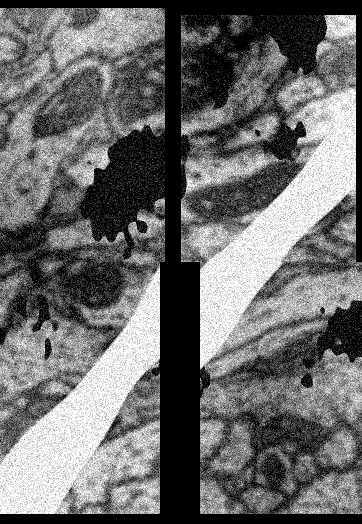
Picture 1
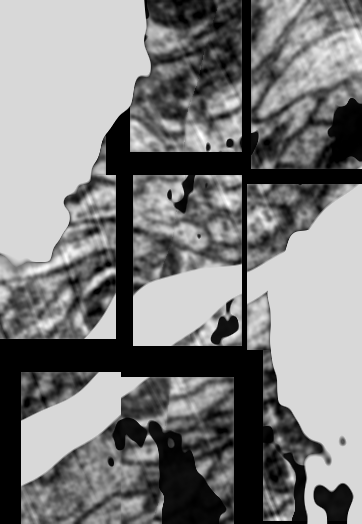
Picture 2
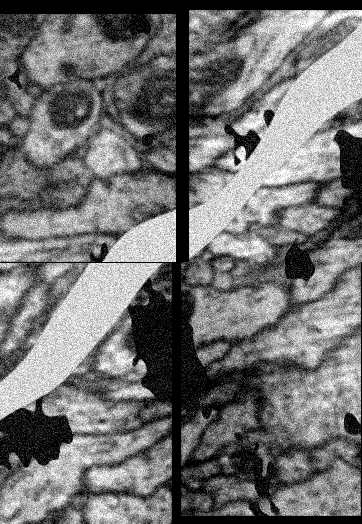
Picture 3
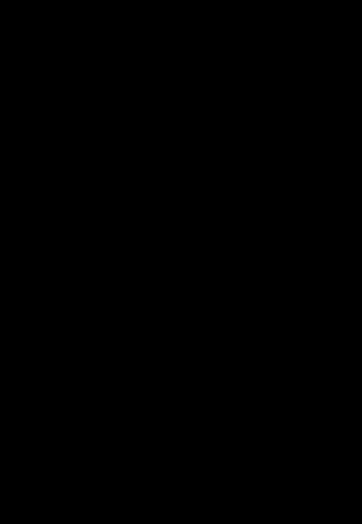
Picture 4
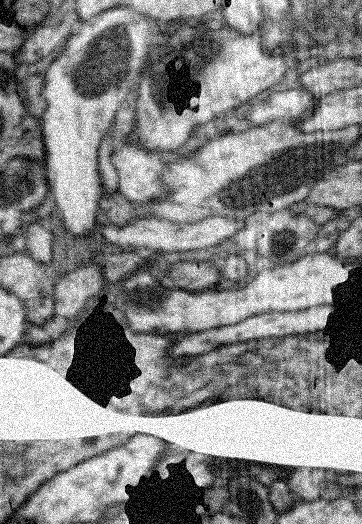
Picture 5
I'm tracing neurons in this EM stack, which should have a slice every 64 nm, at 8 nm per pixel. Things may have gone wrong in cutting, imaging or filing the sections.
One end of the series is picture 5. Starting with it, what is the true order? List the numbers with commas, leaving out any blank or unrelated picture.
5, 1, 2, 3

